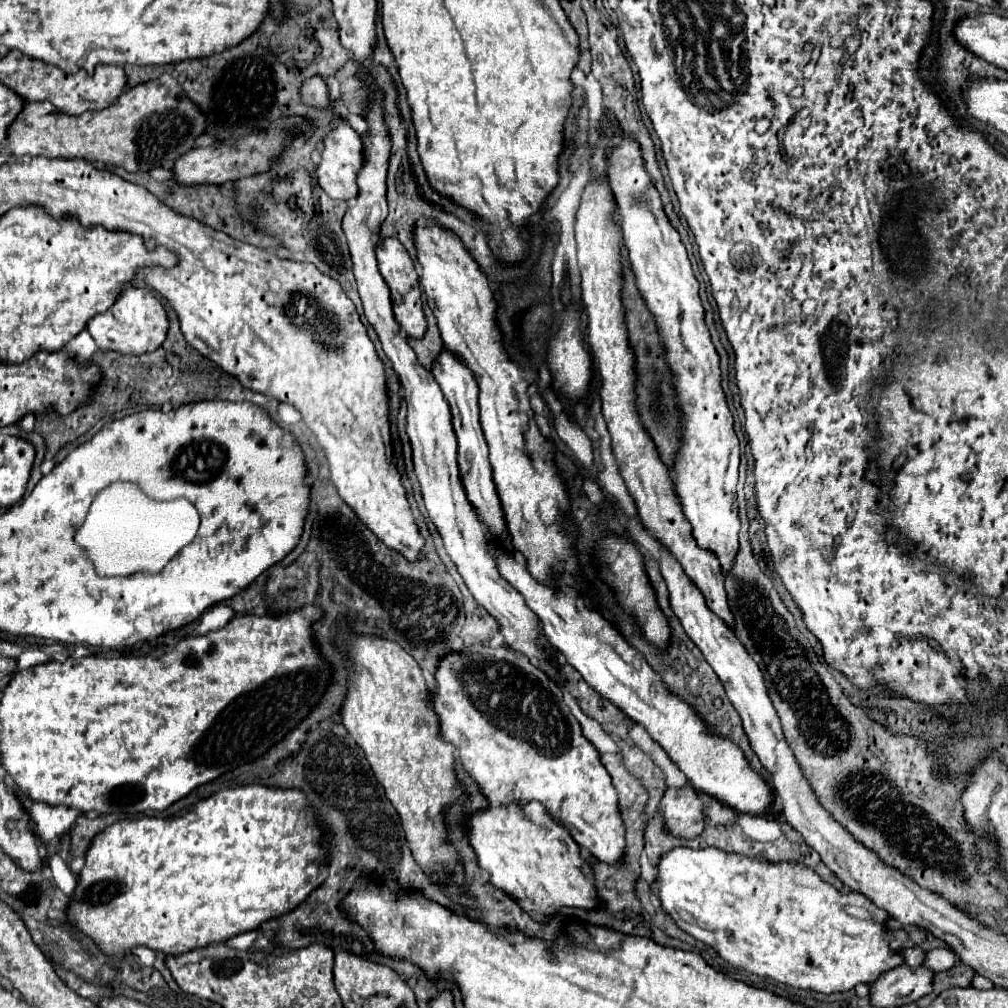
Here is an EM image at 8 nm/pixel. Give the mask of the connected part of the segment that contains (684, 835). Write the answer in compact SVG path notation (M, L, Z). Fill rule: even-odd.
M667 789L659 813L663 815L665 831L679 839L693 839L703 831L703 801L693 789Z

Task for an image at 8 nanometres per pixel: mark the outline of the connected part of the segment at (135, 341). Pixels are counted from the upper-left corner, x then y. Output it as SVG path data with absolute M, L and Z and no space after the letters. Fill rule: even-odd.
M139 287L123 289L123 293L109 311L95 315L87 323L87 331L91 333L101 351L119 351L127 355L143 355L155 351L165 341L167 327L169 323L161 303L153 297L149 289L139 289Z

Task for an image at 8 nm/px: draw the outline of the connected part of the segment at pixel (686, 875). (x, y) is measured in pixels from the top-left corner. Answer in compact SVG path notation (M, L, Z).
M675 847L659 859L655 887L657 887L657 897L661 901L661 907L671 915L671 919L679 925L679 929L683 929L685 933L703 941L705 945L713 947L721 955L721 959L725 959L727 963L731 963L735 967L741 967L749 973L755 973L759 977L775 979L779 983L785 983L785 985L791 985L791 987L797 987L797 989L811 989L811 991L819 991L819 993L827 993L827 995L835 993L835 991L847 991L847 989L853 989L857 983L867 983L869 985L881 973L885 973L885 971L903 963L903 959L895 951L891 951L887 941L885 941L885 921L889 919L889 915L885 911L875 907L875 903L871 903L865 895L859 895L855 891L851 891L849 895L841 895L833 885L821 881L815 871L811 871L809 867L805 867L801 863L759 863L751 857L737 855L737 853L727 853L727 851L717 849L717 847L707 847L707 849Z

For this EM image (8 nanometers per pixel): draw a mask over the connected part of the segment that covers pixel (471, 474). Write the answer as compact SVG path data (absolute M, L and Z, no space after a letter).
M445 347L433 361L431 373L437 379L437 383L441 385L441 391L451 407L453 429L455 429L457 443L459 443L457 463L459 463L459 471L463 477L465 491L467 491L467 499L477 509L477 513L483 519L483 523L487 525L489 533L497 539L505 539L505 519L503 519L503 511L501 511L501 501L497 497L495 483L491 477L491 465L487 459L487 443L485 443L481 423L479 423L479 403L477 403L479 387L475 383L475 375L471 375L471 369L463 361L459 361L457 355L451 355L451 351L445 351Z

